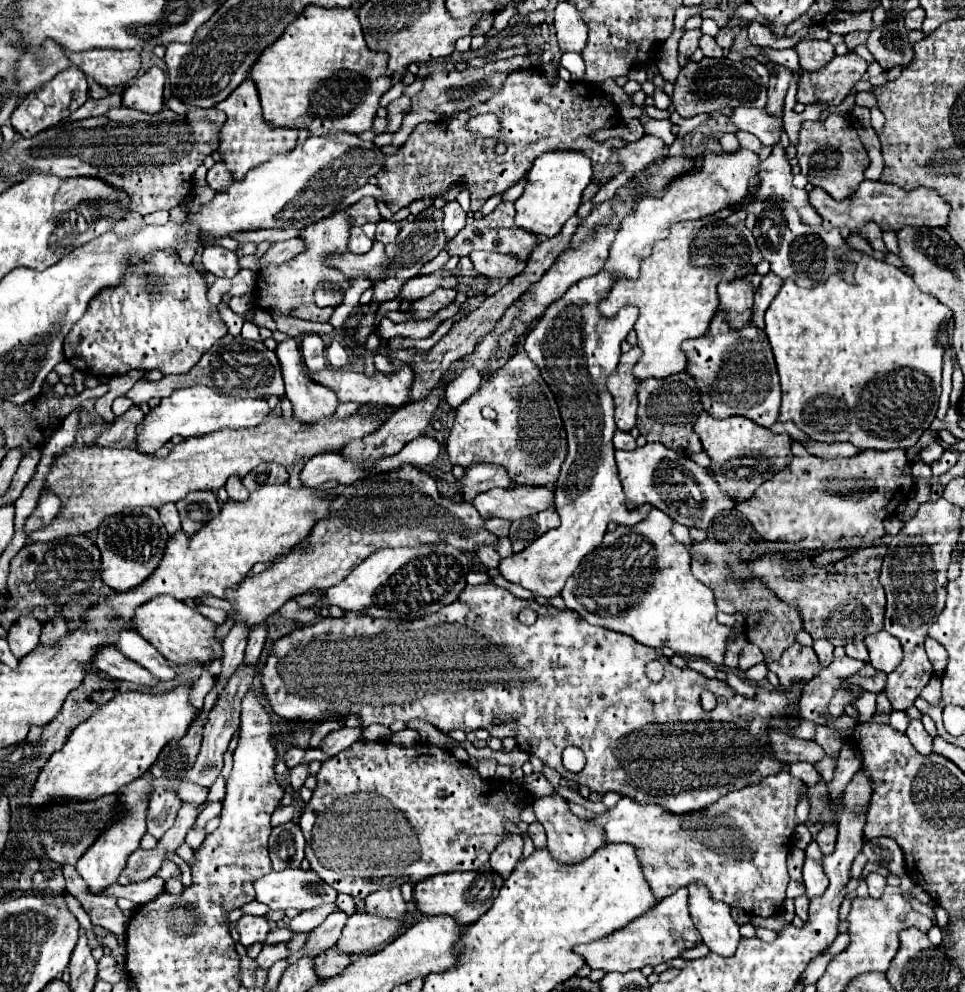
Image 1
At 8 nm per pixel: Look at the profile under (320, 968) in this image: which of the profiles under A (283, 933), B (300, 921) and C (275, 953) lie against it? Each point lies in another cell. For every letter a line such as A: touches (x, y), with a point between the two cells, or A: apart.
A: apart
B: apart
C: apart

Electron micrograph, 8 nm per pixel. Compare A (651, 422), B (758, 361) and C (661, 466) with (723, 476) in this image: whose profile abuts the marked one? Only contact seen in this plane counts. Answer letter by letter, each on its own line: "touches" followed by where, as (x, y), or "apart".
A: touches (695, 431)
B: touches (736, 415)
C: touches (720, 487)

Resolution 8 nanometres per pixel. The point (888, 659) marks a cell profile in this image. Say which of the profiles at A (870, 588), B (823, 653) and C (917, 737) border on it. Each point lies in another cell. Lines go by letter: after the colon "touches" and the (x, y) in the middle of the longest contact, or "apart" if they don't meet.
A: touches (872, 633)
B: apart
C: apart

